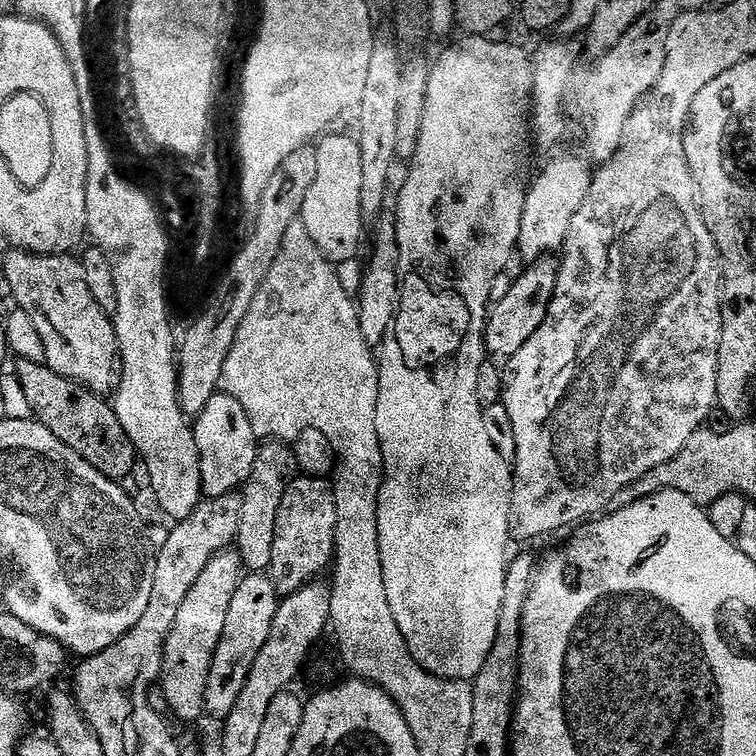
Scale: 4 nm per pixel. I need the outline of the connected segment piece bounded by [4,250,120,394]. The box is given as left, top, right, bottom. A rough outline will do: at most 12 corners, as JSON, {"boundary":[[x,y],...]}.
{"boundary":[[72,254],[4,260],[48,367],[91,392],[120,379],[116,326]]}

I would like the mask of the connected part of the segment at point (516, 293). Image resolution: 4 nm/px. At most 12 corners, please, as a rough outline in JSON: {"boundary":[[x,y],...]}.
{"boundary":[[557,257],[531,261],[491,305],[491,355],[518,354],[542,326],[560,273]]}

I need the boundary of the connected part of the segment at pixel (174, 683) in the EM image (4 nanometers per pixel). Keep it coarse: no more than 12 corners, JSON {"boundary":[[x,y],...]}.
{"boundary":[[219,552],[190,586],[158,684],[169,713],[205,719],[206,682],[244,571]]}

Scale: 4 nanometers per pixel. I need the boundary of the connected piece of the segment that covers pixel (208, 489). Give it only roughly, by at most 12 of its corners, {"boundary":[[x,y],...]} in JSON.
{"boundary":[[223,390],[195,417],[203,495],[243,489],[258,438]]}

